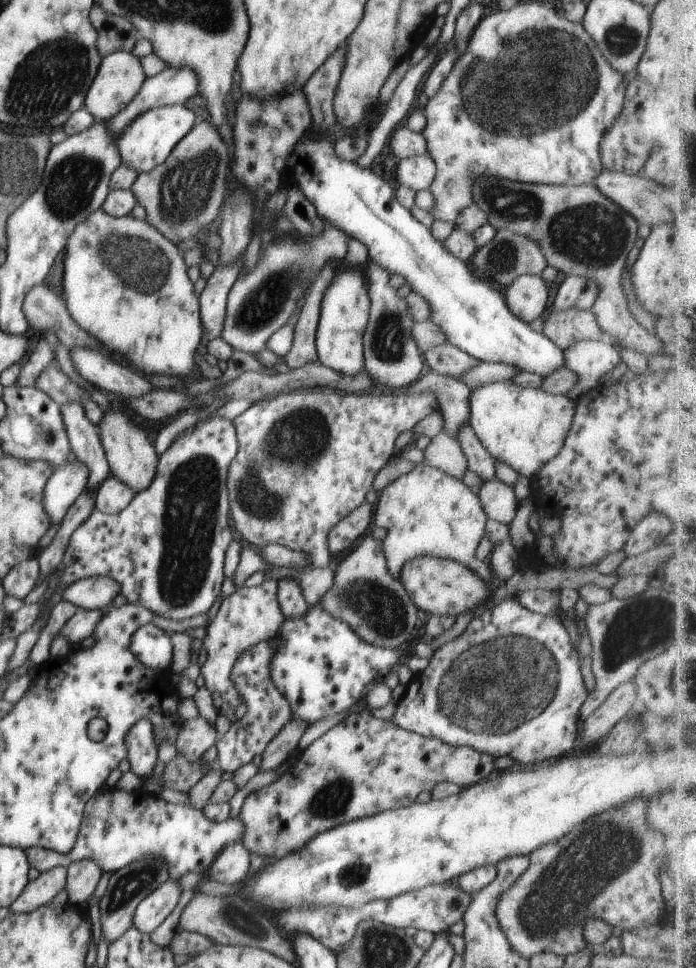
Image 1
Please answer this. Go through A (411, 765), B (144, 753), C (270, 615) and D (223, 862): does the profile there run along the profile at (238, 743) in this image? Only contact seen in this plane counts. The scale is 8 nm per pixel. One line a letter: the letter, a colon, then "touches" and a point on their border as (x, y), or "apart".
A: apart
B: apart
C: touches (234, 683)
D: apart

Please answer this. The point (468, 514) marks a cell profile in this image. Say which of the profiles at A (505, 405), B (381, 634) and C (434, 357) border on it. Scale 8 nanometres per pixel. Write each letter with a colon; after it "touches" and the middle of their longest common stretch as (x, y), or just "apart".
A: apart
B: touches (386, 563)
C: apart

